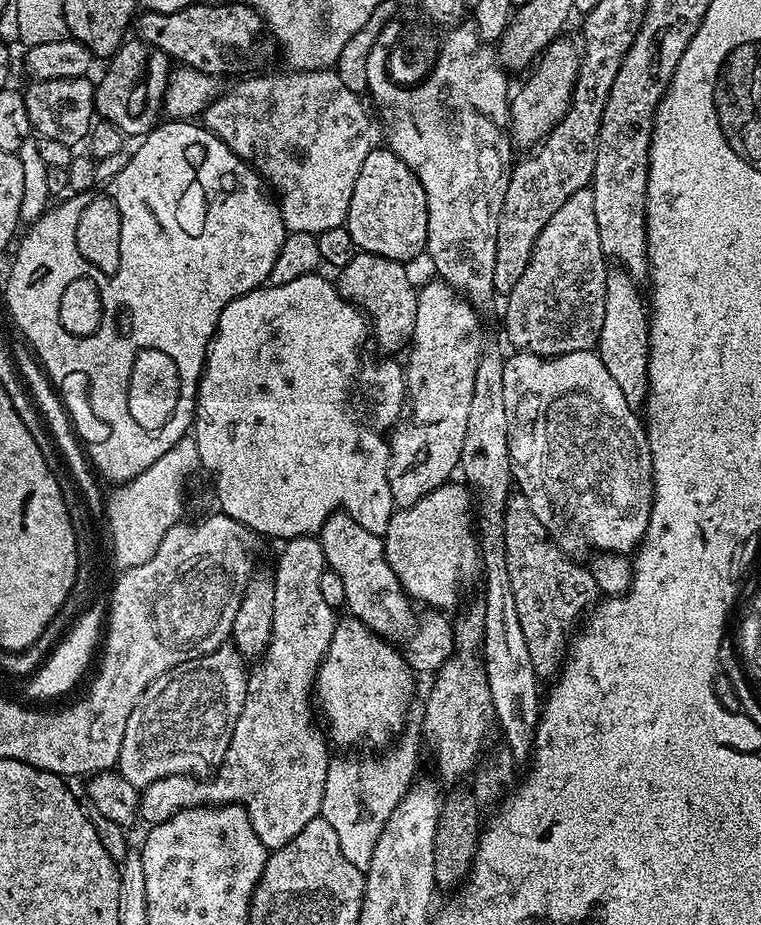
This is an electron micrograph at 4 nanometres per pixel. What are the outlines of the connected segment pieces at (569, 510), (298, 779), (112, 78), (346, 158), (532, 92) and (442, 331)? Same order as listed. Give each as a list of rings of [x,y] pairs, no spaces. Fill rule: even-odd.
[[[513,351],[504,361],[504,396],[506,401],[506,422],[508,423],[508,453],[512,467],[512,479],[519,495],[530,502],[530,510],[534,510],[534,518],[542,522],[542,526],[552,537],[552,541],[559,546],[561,552],[569,558],[576,558],[579,552],[587,548],[594,548],[597,553],[615,552],[619,554],[632,554],[640,547],[652,513],[652,495],[654,482],[652,481],[652,455],[648,445],[648,433],[642,427],[642,420],[638,417],[637,409],[626,402],[614,378],[602,362],[599,351],[571,352],[561,356],[545,358],[535,356],[532,352]]]
[[[315,535],[299,536],[283,545],[284,553],[276,564],[276,601],[272,637],[264,655],[251,665],[248,672],[248,689],[246,702],[242,706],[242,714],[238,714],[238,722],[234,726],[234,734],[230,738],[230,746],[226,750],[226,758],[216,769],[214,778],[197,778],[174,774],[170,778],[158,778],[150,782],[140,794],[140,815],[145,825],[161,824],[174,814],[187,808],[215,806],[218,804],[242,804],[248,809],[250,826],[254,826],[254,834],[269,850],[286,846],[290,838],[294,838],[314,817],[321,815],[323,792],[326,790],[327,772],[330,761],[329,741],[325,733],[312,725],[314,716],[314,685],[316,672],[324,660],[326,650],[330,646],[330,638],[338,623],[337,613],[322,598],[320,578],[326,571],[324,555],[319,539]]]
[[[135,38],[125,39],[116,51],[107,61],[108,69],[104,72],[100,84],[95,85],[96,89],[96,111],[103,119],[109,120],[118,130],[123,132],[125,137],[143,138],[161,123],[164,110],[164,95],[168,89],[168,80],[174,71],[173,61],[168,59],[168,55],[162,50],[152,48],[146,42]]]
[[[335,70],[289,71],[288,76],[256,75],[260,74],[244,78],[249,80],[241,79],[241,84],[229,92],[221,91],[202,113],[204,127],[226,142],[238,158],[247,160],[255,168],[274,193],[288,232],[305,232],[317,237],[326,230],[345,227],[358,170],[362,170],[366,154],[374,147],[368,133],[368,112],[360,101],[361,97],[342,82]]]
[[[557,38],[544,49],[531,69],[532,77],[524,84],[520,93],[510,100],[510,136],[524,150],[540,143],[548,131],[558,123],[568,109],[572,107],[572,92],[576,88],[576,79],[580,73],[582,52],[565,38]]]
[[[432,278],[425,288],[419,289],[416,301],[418,314],[414,318],[408,364],[403,369],[406,415],[390,433],[388,482],[393,505],[402,508],[410,507],[418,498],[430,494],[430,490],[449,483],[459,469],[462,442],[466,442],[466,422],[470,418],[470,398],[474,398],[474,374],[478,374],[478,362],[486,352],[484,328],[475,312],[477,309],[449,284]]]

